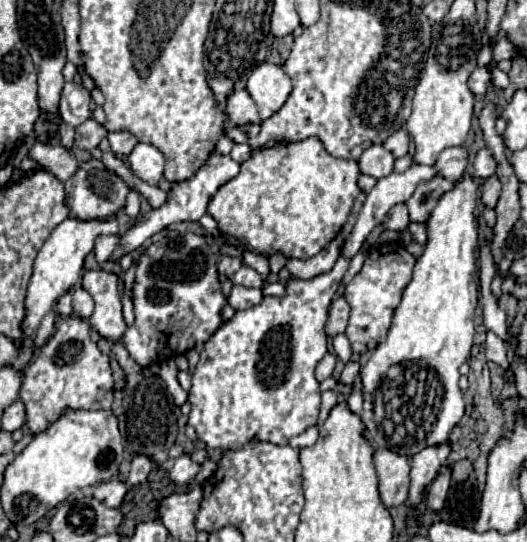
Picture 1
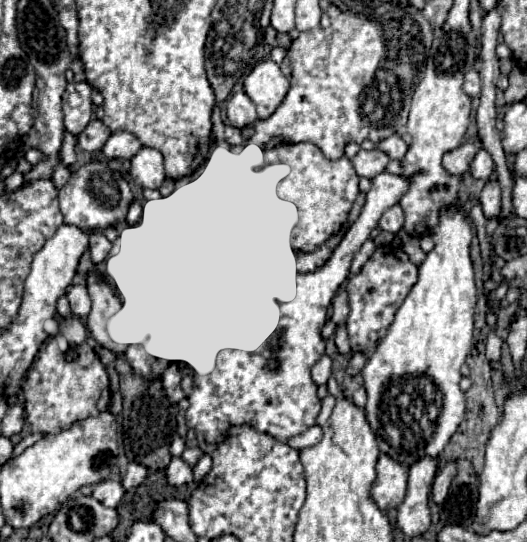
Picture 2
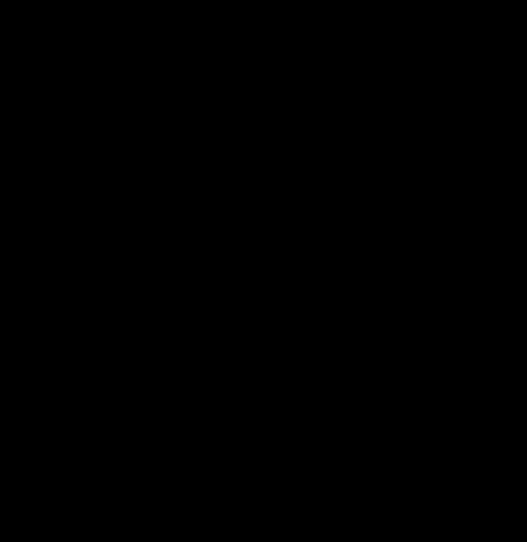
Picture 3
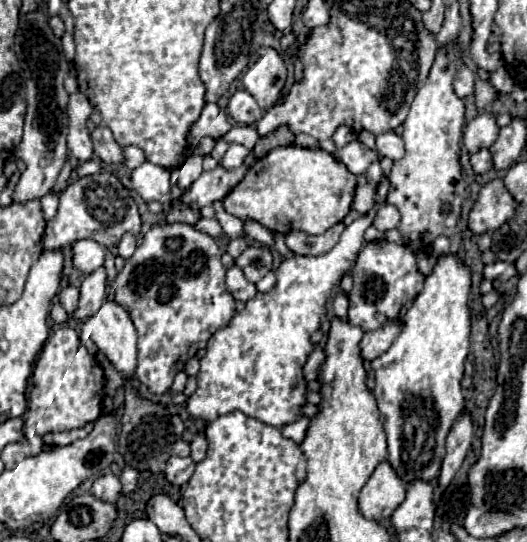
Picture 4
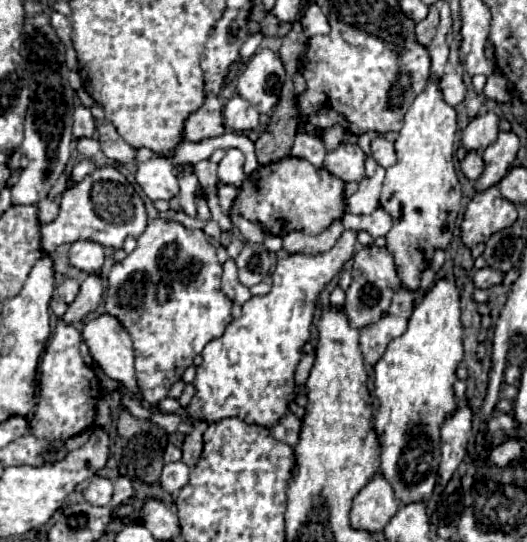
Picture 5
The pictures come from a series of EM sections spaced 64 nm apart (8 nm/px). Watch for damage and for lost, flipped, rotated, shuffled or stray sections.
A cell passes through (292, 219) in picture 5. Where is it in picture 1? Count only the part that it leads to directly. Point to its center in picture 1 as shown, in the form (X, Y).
(292, 200)

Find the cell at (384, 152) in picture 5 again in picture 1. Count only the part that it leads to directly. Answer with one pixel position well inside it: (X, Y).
(399, 144)

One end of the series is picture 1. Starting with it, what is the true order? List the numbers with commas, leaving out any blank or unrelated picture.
1, 2, 4, 5

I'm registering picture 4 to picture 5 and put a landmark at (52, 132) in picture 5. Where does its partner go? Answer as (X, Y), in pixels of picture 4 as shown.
(49, 137)

